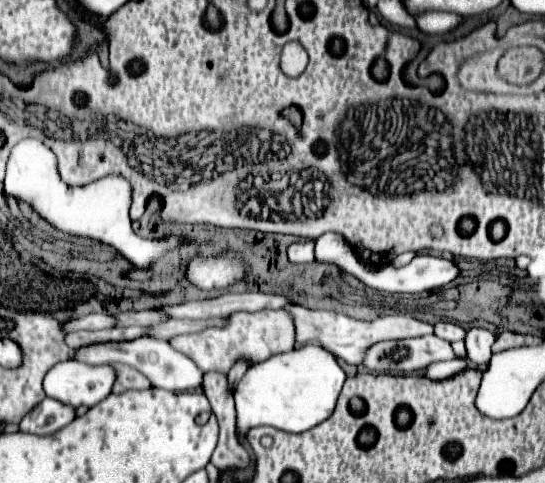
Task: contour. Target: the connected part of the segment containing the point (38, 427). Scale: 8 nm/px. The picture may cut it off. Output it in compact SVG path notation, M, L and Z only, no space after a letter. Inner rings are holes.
M43 399L19 423L19 431L33 435L49 435L69 425L75 419L75 409L55 399Z

